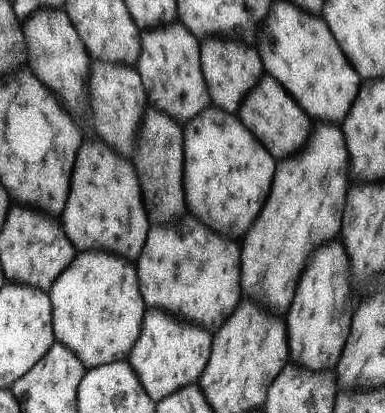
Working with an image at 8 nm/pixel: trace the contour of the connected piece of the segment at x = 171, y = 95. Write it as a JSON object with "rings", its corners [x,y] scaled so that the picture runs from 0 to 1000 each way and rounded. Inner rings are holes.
{"rings":[[[470,46],[418,68],[364,73],[364,92],[366,136],[356,140],[356,169],[377,215],[379,249],[449,286],[475,315],[491,291],[551,254],[525,174],[519,97],[481,68]]]}

